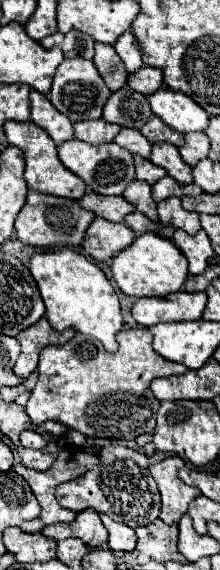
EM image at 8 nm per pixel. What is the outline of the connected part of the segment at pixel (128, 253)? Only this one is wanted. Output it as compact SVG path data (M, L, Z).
M152 233L138 235L130 247L116 253L110 269L120 291L132 297L164 297L176 293L182 289L182 283L188 277L188 261L182 251L172 241Z

